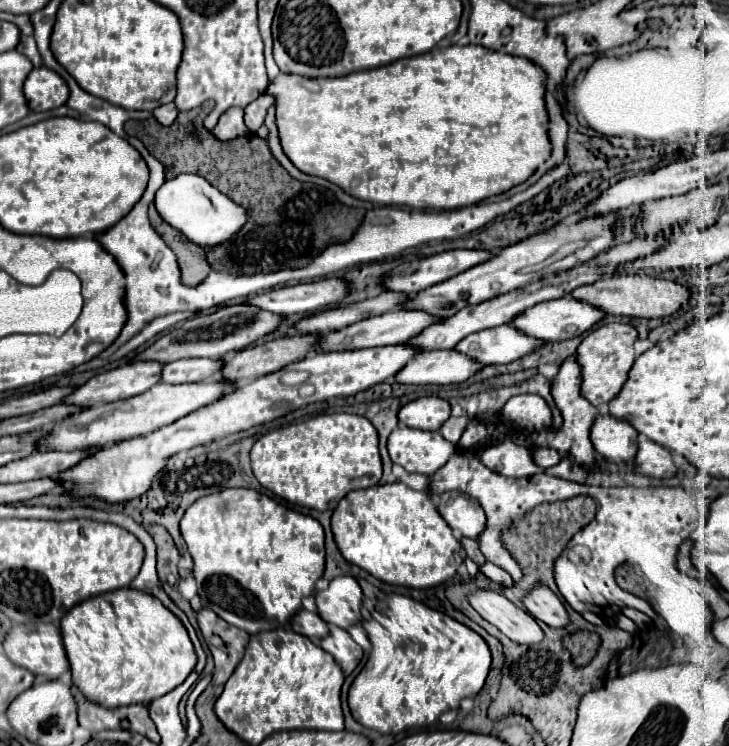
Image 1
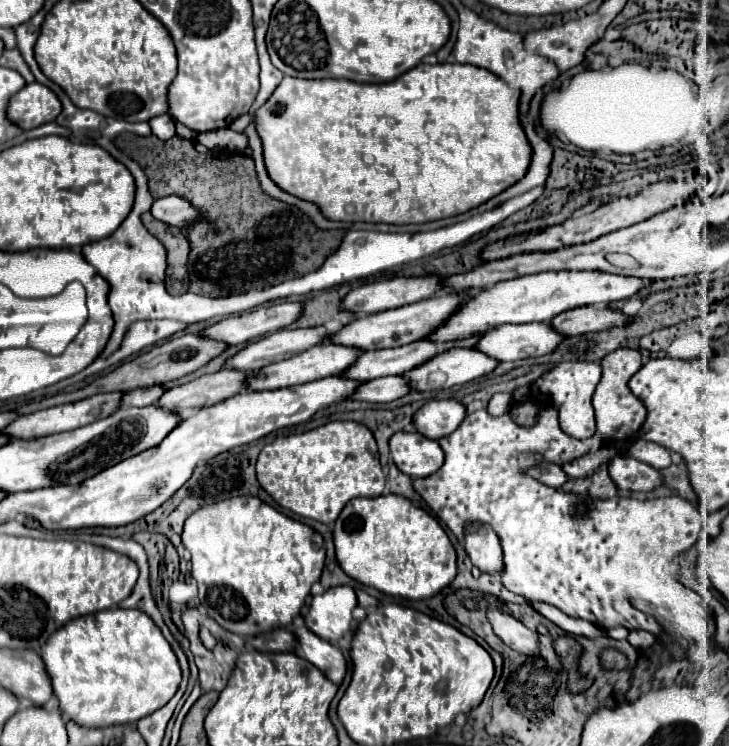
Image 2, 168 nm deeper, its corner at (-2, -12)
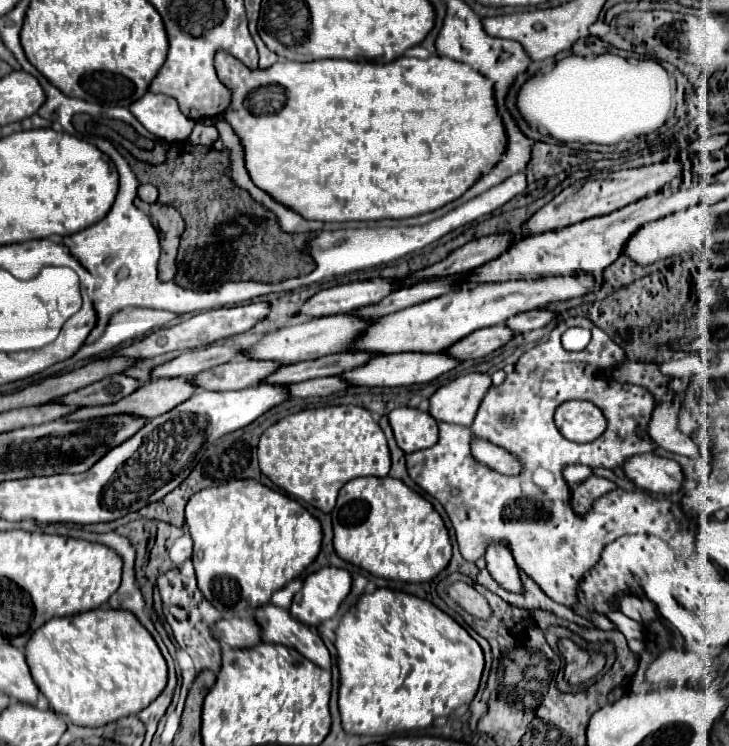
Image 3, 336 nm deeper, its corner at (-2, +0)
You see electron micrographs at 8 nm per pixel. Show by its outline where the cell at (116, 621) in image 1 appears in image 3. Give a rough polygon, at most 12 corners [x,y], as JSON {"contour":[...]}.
{"contour":[[132,612],[46,622],[24,650],[52,710],[96,728],[162,694]]}

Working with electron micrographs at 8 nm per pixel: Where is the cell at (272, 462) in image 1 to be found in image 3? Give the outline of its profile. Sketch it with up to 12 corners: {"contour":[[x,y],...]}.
{"contour":[[366,408],[290,414],[258,444],[262,474],[322,512],[360,476],[388,476]]}

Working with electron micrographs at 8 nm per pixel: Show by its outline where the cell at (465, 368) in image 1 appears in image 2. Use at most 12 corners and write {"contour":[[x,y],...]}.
{"contour":[[402,376],[360,384],[350,400],[392,402],[408,394]]}

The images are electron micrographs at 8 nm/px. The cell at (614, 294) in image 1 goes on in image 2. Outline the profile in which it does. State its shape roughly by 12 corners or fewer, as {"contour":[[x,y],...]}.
{"contour":[[574,308],[550,320],[564,336],[626,324],[630,316],[610,308]]}

